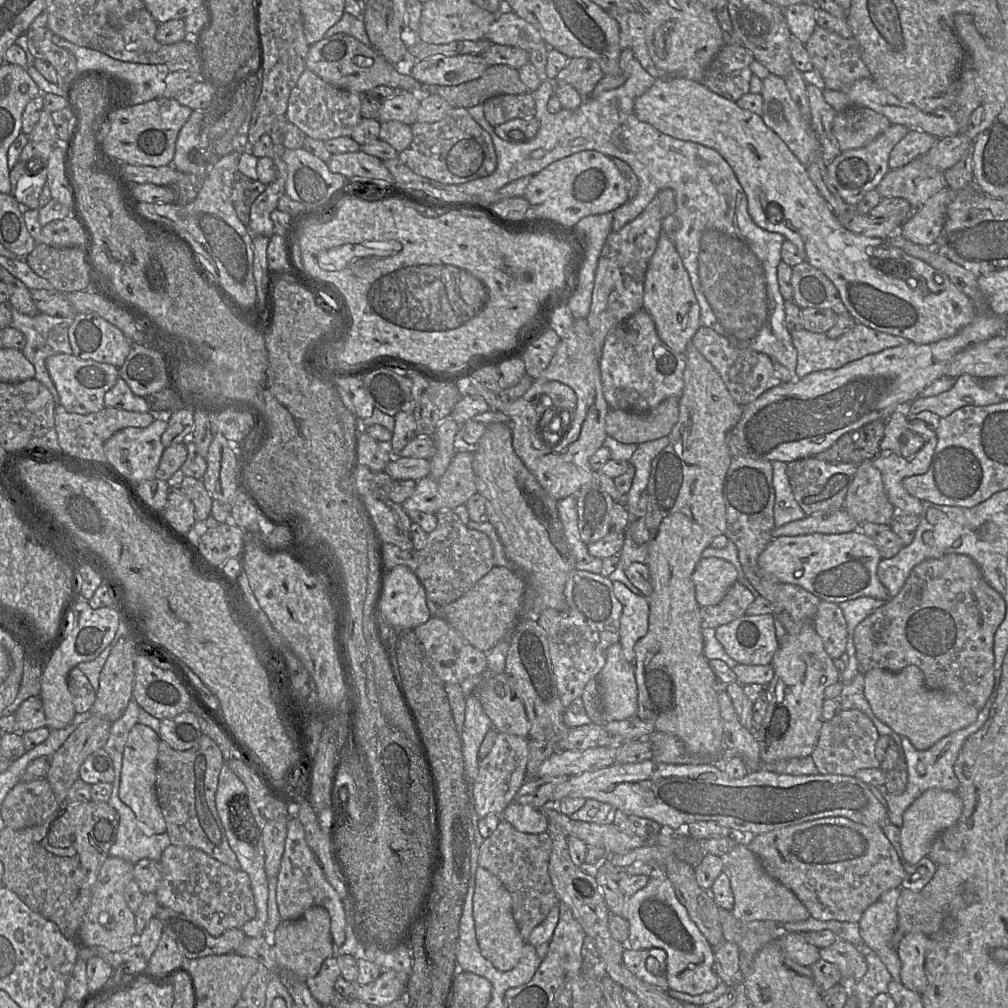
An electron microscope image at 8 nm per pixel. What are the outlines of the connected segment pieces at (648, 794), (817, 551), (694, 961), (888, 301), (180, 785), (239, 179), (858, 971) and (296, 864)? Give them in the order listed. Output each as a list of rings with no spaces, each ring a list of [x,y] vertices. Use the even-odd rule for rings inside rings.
[[[652,759],[638,763],[619,764],[595,771],[586,771],[570,776],[557,786],[551,796],[551,803],[557,804],[564,798],[595,799],[609,803],[628,814],[648,818],[663,827],[670,827],[678,834],[687,835],[686,826],[697,821],[716,821],[728,827],[737,836],[756,836],[775,829],[797,825],[806,821],[826,817],[843,816],[866,826],[883,825],[887,822],[887,808],[870,791],[867,784],[855,776],[835,774],[787,775],[758,769],[743,778],[729,778],[720,764],[666,764]]]
[[[860,530],[841,534],[812,533],[773,539],[758,557],[758,565],[772,581],[799,585],[822,601],[842,603],[862,596],[888,600],[888,591],[877,576],[881,555],[874,542]]]
[[[663,871],[653,872],[645,887],[627,897],[623,917],[629,925],[628,948],[661,948],[665,951],[665,977],[670,989],[698,995],[717,987],[720,979],[714,970],[714,948],[678,900],[671,881]]]
[[[679,77],[656,79],[655,83],[646,92],[635,100],[634,114],[639,121],[652,125],[663,134],[679,140],[695,142],[716,150],[731,166],[742,186],[748,199],[748,213],[754,223],[766,231],[783,235],[786,240],[795,244],[804,254],[805,262],[820,270],[831,280],[839,291],[841,300],[848,312],[855,318],[857,323],[862,323],[880,332],[906,338],[915,344],[929,344],[954,336],[963,327],[971,323],[977,315],[975,303],[963,291],[958,289],[946,274],[934,269],[925,261],[907,254],[903,249],[890,245],[887,239],[858,235],[843,227],[811,181],[806,167],[801,164],[784,141],[765,125],[760,115],[740,108],[735,102],[716,94],[700,82]]]
[[[203,734],[197,745],[183,751],[171,748],[160,739],[156,766],[156,796],[171,844],[202,850],[233,870],[241,870],[216,808],[215,796],[223,764],[222,752],[208,735]]]
[[[239,171],[234,174],[231,193],[232,204],[238,219],[246,227],[250,219],[251,205],[265,191],[266,186],[259,180],[252,180]]]
[[[838,938],[831,946],[820,949],[820,959],[834,964],[847,985],[860,980],[867,971],[862,947]]]
[[[290,816],[277,882],[277,904],[282,920],[297,920],[311,906],[325,908],[330,916],[330,931],[335,948],[345,942],[346,915],[342,898],[326,879],[309,848],[304,828],[296,816]]]

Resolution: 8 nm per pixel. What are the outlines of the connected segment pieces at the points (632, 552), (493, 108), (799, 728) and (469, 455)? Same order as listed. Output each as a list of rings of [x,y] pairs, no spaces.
[[[628,526],[624,531],[625,539],[624,545],[619,553],[619,563],[616,566],[615,571],[608,576],[608,578],[614,581],[620,581],[625,584],[633,593],[642,594],[627,578],[625,572],[626,569],[633,562],[647,564],[648,561],[648,546],[647,543],[637,544],[633,541]]]
[[[526,92],[520,95],[499,95],[483,103],[486,121],[496,127],[513,119],[531,119],[535,116],[535,102]]]
[[[813,623],[804,626],[798,634],[787,634],[780,642],[771,666],[774,677],[767,685],[769,695],[768,707],[759,726],[754,726],[753,733],[759,744],[762,763],[774,763],[793,758],[811,756],[819,739],[822,718],[822,706],[825,700],[825,689],[840,681],[840,673],[833,664],[833,659],[827,654],[821,637],[816,632]]]
[[[459,448],[439,479],[433,479],[428,475],[417,481],[412,496],[401,504],[403,509],[406,512],[421,511],[436,514],[441,509],[454,509],[464,505],[470,497],[477,493],[475,474],[472,468],[473,458],[472,448]]]

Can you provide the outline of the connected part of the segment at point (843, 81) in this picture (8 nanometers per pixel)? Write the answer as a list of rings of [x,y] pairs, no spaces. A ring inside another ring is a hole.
[[[816,25],[805,47],[814,70],[821,74],[827,89],[846,91],[856,81],[870,78],[870,72],[861,58],[860,45],[854,37],[843,38]]]

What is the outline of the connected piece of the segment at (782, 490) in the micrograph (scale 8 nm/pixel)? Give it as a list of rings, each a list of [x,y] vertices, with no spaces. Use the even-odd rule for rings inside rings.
[[[771,461],[773,466],[773,486],[775,489],[774,525],[781,527],[792,521],[801,520],[806,514],[795,500],[788,477],[787,463]]]

